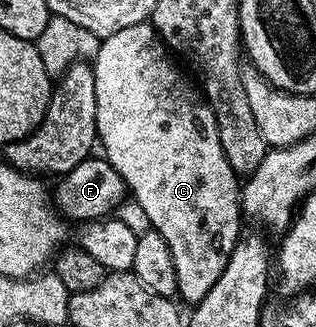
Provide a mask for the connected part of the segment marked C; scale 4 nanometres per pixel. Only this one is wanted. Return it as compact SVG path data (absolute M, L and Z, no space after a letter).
M152 21L131 24L131 28L115 32L115 36L100 39L91 65L95 72L97 140L100 149L105 149L102 150L103 156L111 168L123 176L125 189L132 201L137 202L143 212L147 212L150 227L157 230L163 240L167 240L175 260L180 301L188 304L201 302L203 296L211 292L211 284L223 276L223 268L227 268L227 260L237 239L243 234L239 175L233 171L231 164L227 164L227 156L223 156L217 117L200 89L175 61Z

